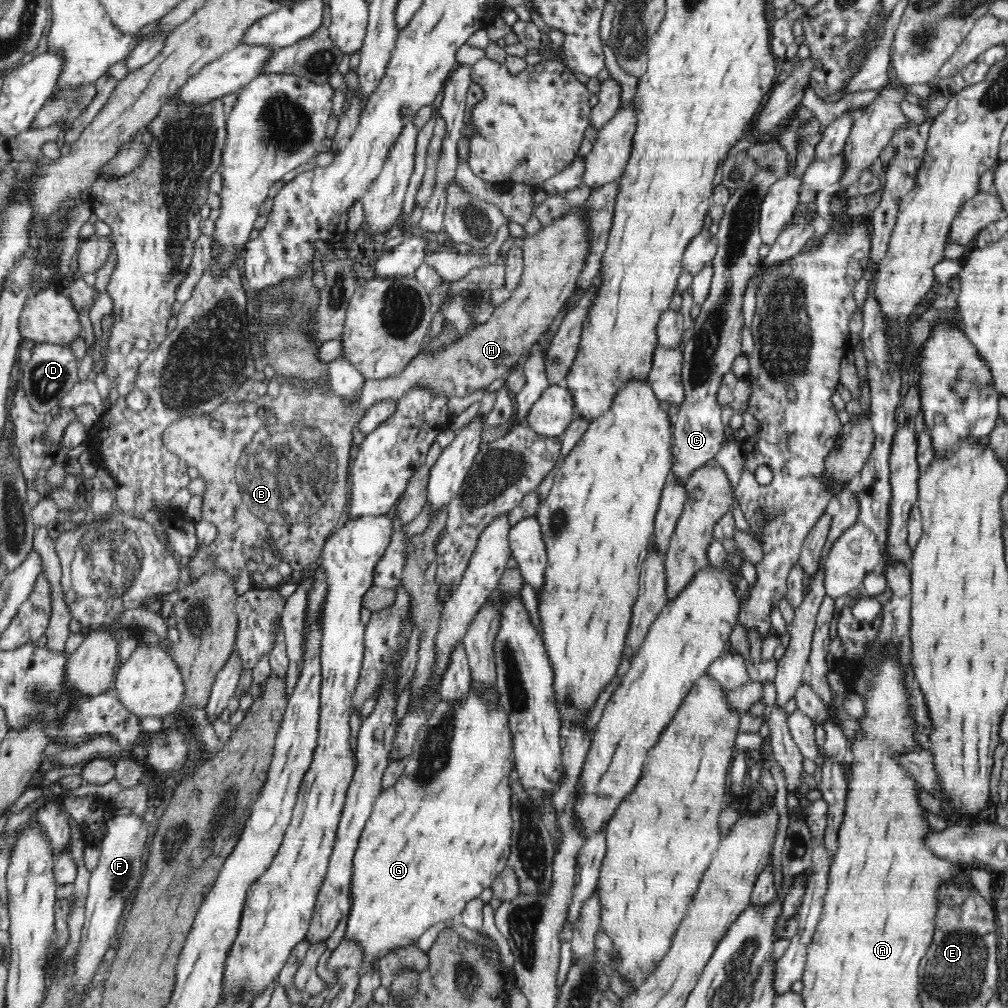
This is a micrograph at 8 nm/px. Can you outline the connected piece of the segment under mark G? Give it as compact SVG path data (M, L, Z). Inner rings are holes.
M469 686L467 697L459 703L452 703L440 698L431 710L425 725L422 725L418 740L414 744L410 756L403 761L405 769L396 783L380 793L374 801L374 806L362 830L356 852L352 860L352 880L350 880L350 893L353 898L347 929L344 939L354 939L363 949L363 962L359 969L359 976L363 976L368 967L380 962L380 957L390 954L392 950L398 950L402 946L414 944L423 935L424 931L431 926L442 927L444 920L461 914L467 902L479 897L480 893L492 886L494 879L507 867L506 862L510 856L510 836L512 834L512 815L510 812L510 800L512 800L512 789L510 789L510 778L515 774L515 757L512 750L512 734L508 727L508 715L500 703L490 705L486 697L480 697L474 689Z

